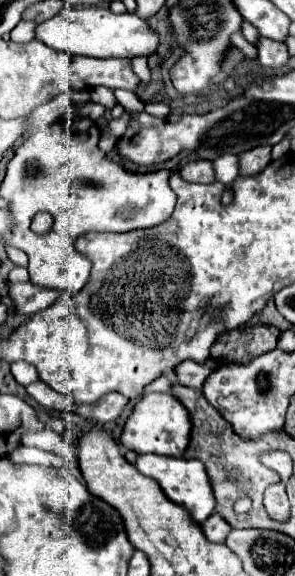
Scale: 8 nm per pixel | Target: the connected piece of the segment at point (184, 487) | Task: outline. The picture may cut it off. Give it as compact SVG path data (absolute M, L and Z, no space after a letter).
M139 454L137 462L135 462L135 468L157 480L161 490L165 492L165 496L183 506L185 510L189 510L193 522L197 524L203 524L215 510L215 498L213 498L213 490L211 490L211 484L209 484L209 478L207 478L207 472L205 472L205 466L199 462L199 460L185 460L185 458L169 458L169 456L157 456L157 454Z

